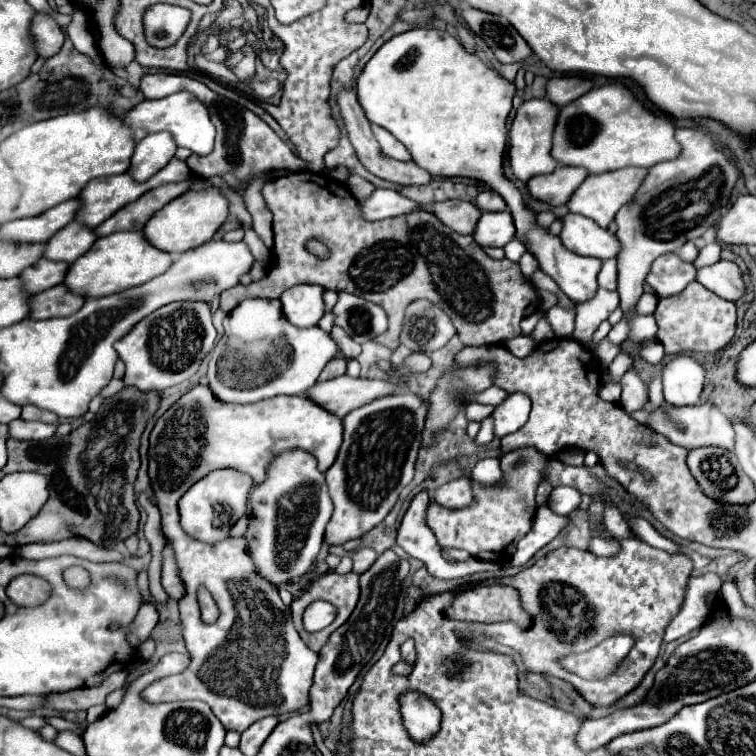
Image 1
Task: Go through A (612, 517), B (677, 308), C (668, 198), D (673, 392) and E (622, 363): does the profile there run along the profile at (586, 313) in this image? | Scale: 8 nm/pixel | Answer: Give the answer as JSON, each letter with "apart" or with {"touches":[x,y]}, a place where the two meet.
{"A":"apart","B":"apart","C":{"touches":[619,297]},"D":"apart","E":"apart"}

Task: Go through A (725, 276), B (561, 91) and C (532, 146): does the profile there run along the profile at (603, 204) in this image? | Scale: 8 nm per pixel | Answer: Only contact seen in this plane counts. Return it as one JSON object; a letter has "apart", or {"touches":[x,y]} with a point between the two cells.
{"A":"apart","B":"apart","C":"apart"}

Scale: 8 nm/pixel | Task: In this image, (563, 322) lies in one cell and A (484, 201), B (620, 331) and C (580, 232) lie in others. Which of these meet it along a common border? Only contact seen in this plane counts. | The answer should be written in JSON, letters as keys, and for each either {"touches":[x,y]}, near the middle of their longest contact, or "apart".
{"A":"apart","B":"apart","C":"apart"}

